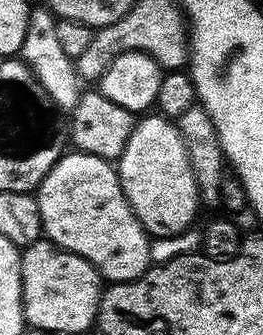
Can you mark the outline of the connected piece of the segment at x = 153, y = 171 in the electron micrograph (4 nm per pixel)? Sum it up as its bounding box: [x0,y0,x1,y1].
[118,114,202,237]

